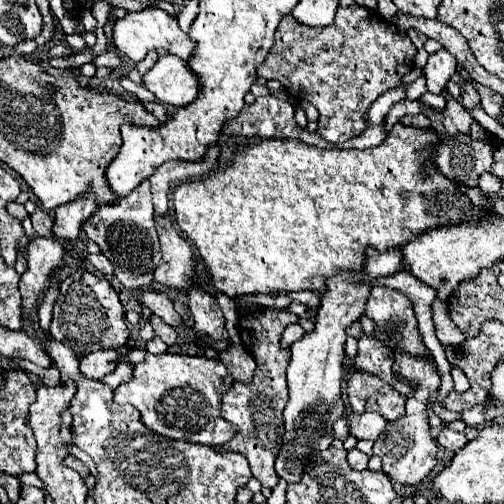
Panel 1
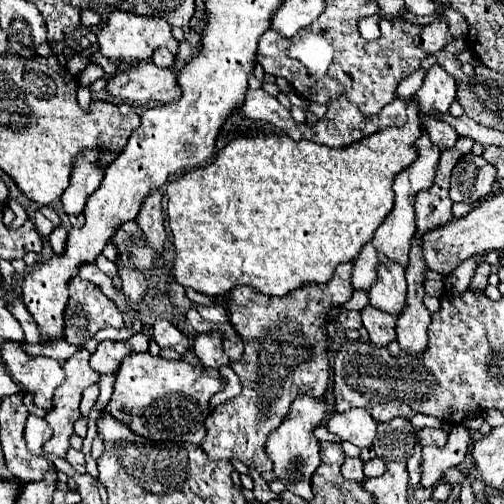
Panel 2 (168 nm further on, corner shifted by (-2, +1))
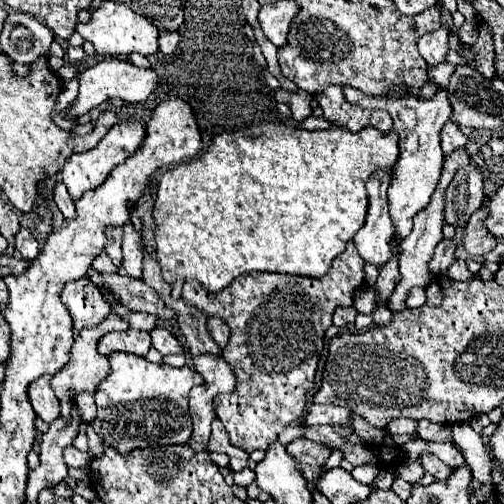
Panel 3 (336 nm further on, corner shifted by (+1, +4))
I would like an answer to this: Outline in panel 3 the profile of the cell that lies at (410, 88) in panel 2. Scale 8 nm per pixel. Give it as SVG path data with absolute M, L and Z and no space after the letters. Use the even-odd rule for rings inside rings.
M439 63L439 65L435 65L435 67L429 67L429 69L427 69L427 75L429 75L429 79L435 81L437 85L447 87L447 85L449 85L449 77L451 77L453 71L455 71L455 65Z

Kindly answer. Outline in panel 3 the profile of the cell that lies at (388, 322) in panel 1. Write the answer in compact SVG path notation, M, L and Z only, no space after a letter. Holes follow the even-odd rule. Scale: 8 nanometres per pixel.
M377 171L371 177L371 181L367 181L365 187L369 193L369 211L365 225L353 237L359 255L365 259L365 263L371 263L375 267L383 267L387 259L391 259L393 255L391 251L393 225L387 207L389 183L391 183L391 171Z

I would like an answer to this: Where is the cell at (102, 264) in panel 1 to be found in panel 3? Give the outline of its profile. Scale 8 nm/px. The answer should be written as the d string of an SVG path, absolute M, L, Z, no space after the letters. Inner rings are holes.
M101 253L101 255L93 261L93 269L99 271L99 273L117 273L117 267L111 263L111 259L109 259L105 253Z

